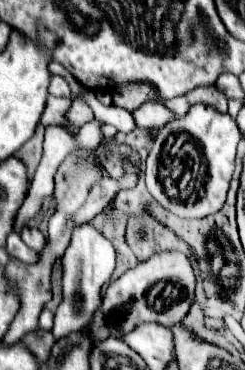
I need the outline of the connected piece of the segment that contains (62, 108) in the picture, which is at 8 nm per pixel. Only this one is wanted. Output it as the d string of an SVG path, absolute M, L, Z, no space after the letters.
M48 97L48 103L46 103L46 109L42 113L42 119L40 123L44 127L50 127L50 125L58 125L62 129L66 129L70 135L76 135L78 133L78 127L72 127L66 119L66 113L68 113L68 107L70 107L70 99L58 99L58 97Z

